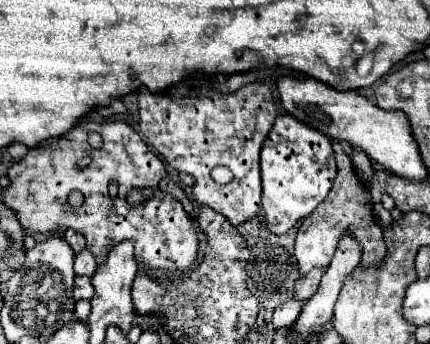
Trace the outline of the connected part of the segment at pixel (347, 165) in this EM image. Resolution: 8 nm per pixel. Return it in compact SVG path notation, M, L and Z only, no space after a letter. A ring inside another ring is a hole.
M334 142L332 146L334 146L336 162L338 162L338 176L334 180L332 190L324 198L324 202L302 222L302 226L298 230L298 236L296 236L294 256L298 260L300 276L306 276L316 266L328 266L330 260L332 260L332 256L334 256L334 252L336 252L338 240L342 238L342 234L346 230L350 230L354 234L354 238L360 242L362 248L360 266L363 268L376 266L386 256L386 252L384 252L384 240L382 240L382 228L378 226L378 220L374 218L374 212L372 212L370 190L356 176L352 160L346 154L346 150L342 148L342 144ZM366 202L370 202L370 208L366 206Z

